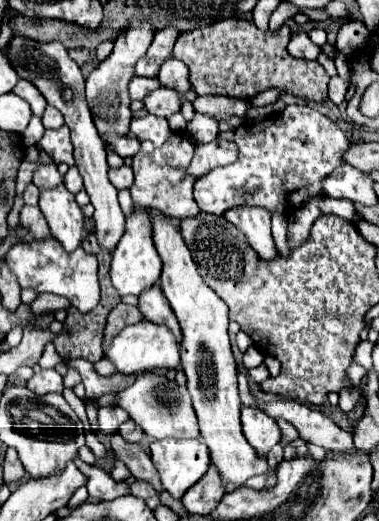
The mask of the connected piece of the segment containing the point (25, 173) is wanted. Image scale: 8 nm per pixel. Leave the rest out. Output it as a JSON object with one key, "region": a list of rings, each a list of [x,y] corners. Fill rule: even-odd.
{"region":[[[24,162],[20,166],[20,170],[18,170],[18,184],[16,184],[16,196],[22,196],[26,186],[32,182],[34,168],[38,168],[38,164],[34,164],[34,162]]]}

